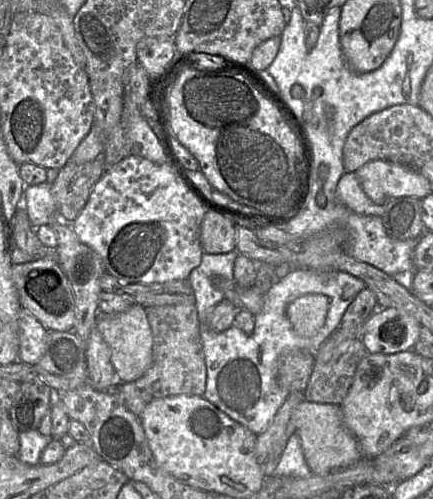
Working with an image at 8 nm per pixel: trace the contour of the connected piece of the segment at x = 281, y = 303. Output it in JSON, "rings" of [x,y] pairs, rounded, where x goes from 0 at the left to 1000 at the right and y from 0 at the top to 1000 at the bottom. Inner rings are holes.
{"rings":[[[547,501],[517,509],[471,507],[462,531],[443,541],[434,563],[450,595],[473,717],[476,778],[469,796],[536,842],[598,872],[621,856],[667,790],[644,776],[637,760],[647,711],[684,699],[730,703],[785,653],[797,623],[848,571],[804,545],[677,537],[654,557],[640,559],[612,591],[605,621],[587,633],[580,669],[561,665],[543,647],[515,665],[494,665],[483,657],[480,635],[517,599],[517,589],[490,569],[490,555],[508,551],[527,563],[540,563],[540,525],[550,509]],[[707,589],[746,589],[760,599],[748,653],[718,677],[688,671],[661,627],[663,613],[677,601]]]}

